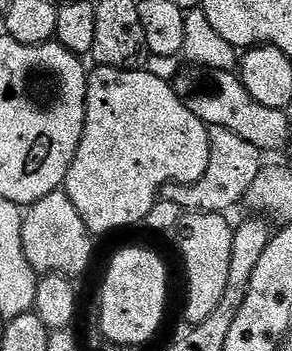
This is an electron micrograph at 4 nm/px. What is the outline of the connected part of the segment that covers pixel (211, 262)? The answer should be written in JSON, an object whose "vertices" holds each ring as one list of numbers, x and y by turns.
{"vertices":[[218,211,187,213,177,228,179,251,183,254,183,267,187,270,188,324,198,325,205,322,225,297,235,236,235,227,227,218,226,214]]}

